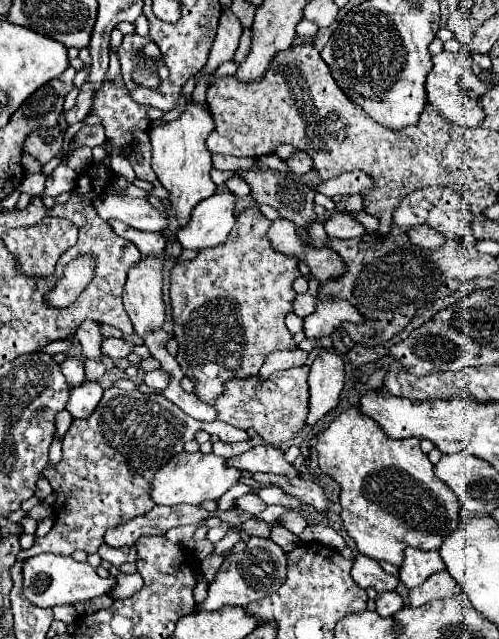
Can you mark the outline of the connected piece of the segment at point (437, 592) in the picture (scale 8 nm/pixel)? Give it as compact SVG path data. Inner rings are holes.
M440 571L430 575L420 587L412 589L408 599L412 607L420 607L432 599L444 599L444 597L452 597L454 593L460 593L462 589L458 589L458 585L454 585L450 573Z

